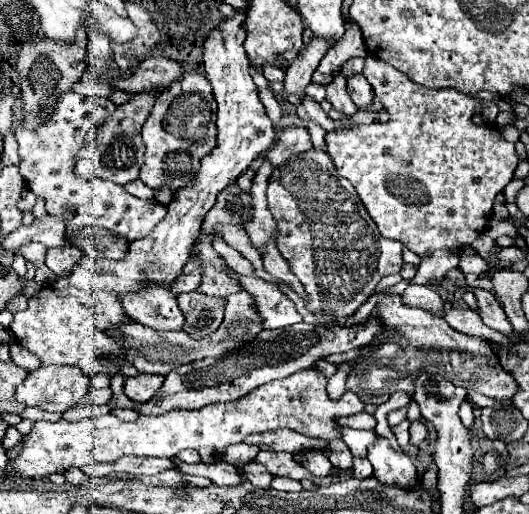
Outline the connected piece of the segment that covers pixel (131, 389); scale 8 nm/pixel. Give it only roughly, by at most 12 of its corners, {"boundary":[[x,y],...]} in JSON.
{"boundary":[[162,375],[124,381],[124,395],[146,403],[160,389]]}

